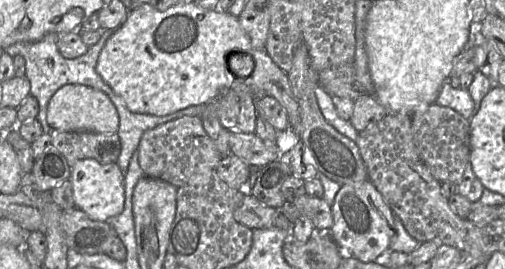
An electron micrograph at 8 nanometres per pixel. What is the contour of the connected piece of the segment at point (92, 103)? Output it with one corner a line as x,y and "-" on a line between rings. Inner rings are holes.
66,84
51,97
47,106
47,122
61,131
87,131
94,133
117,133
119,115
115,105
102,91
80,84

